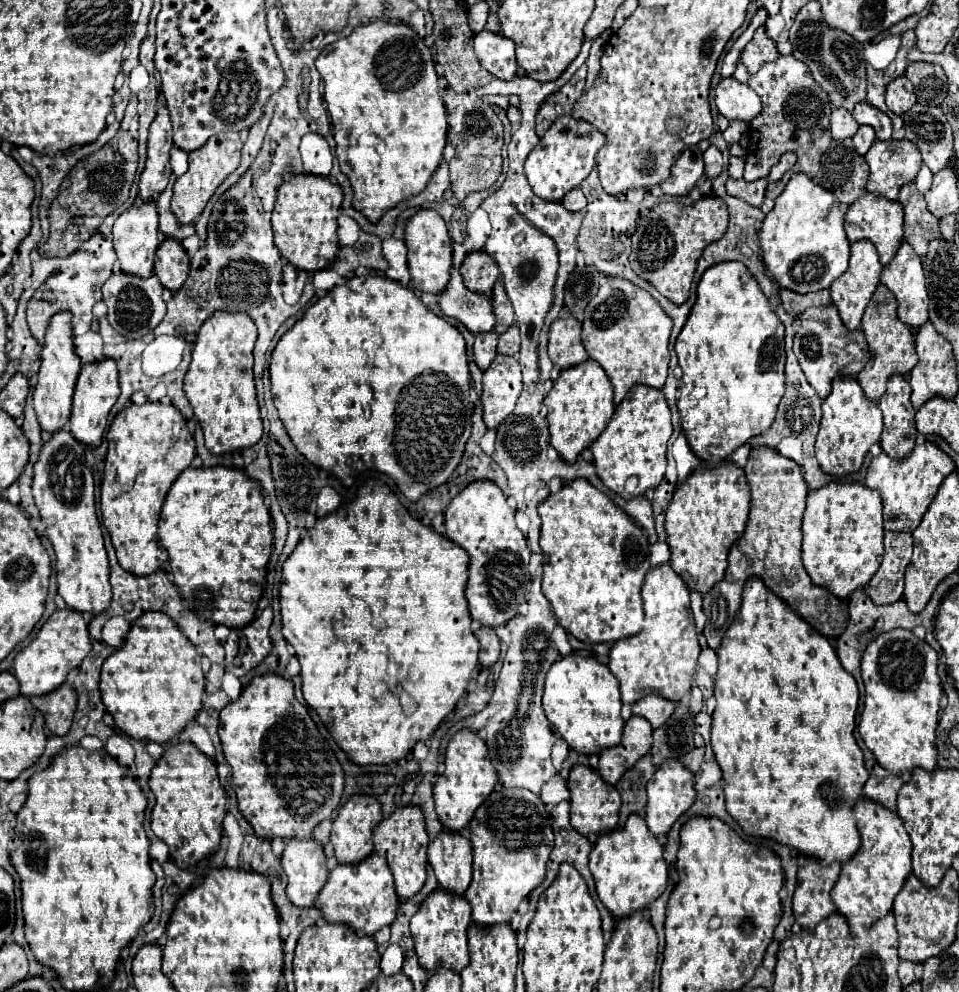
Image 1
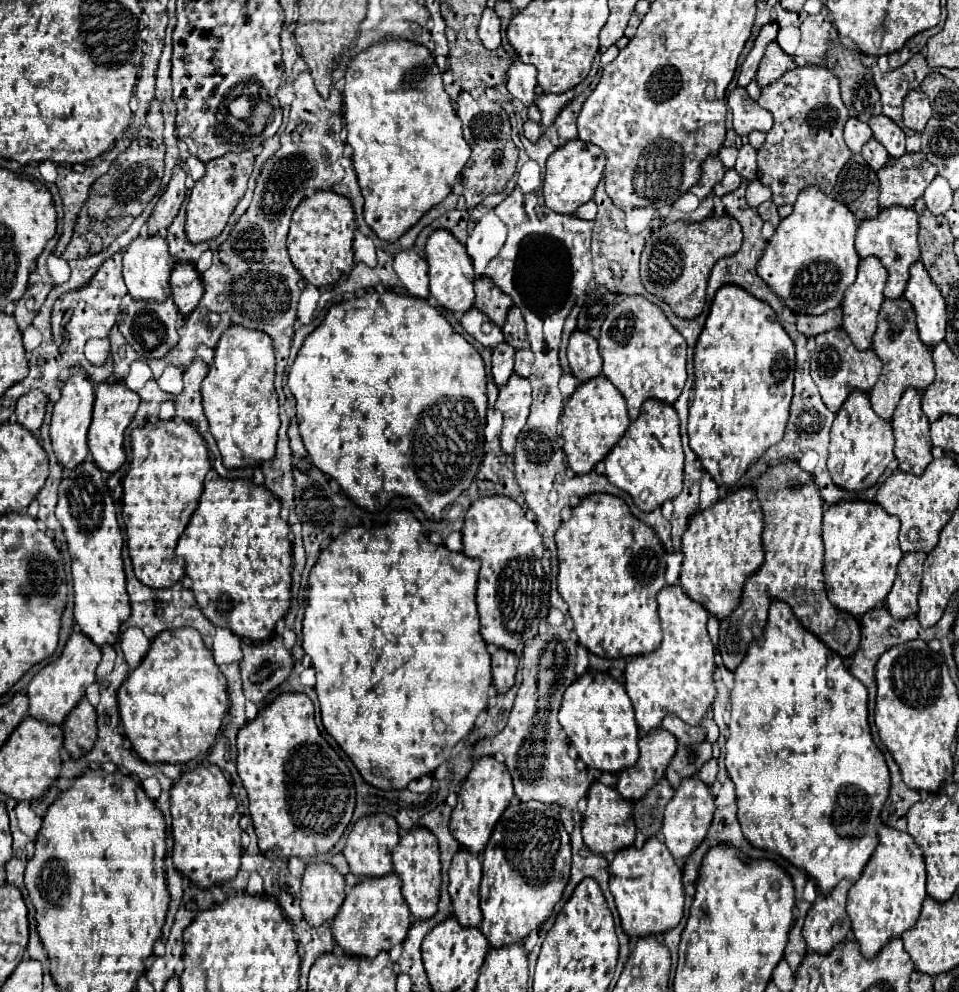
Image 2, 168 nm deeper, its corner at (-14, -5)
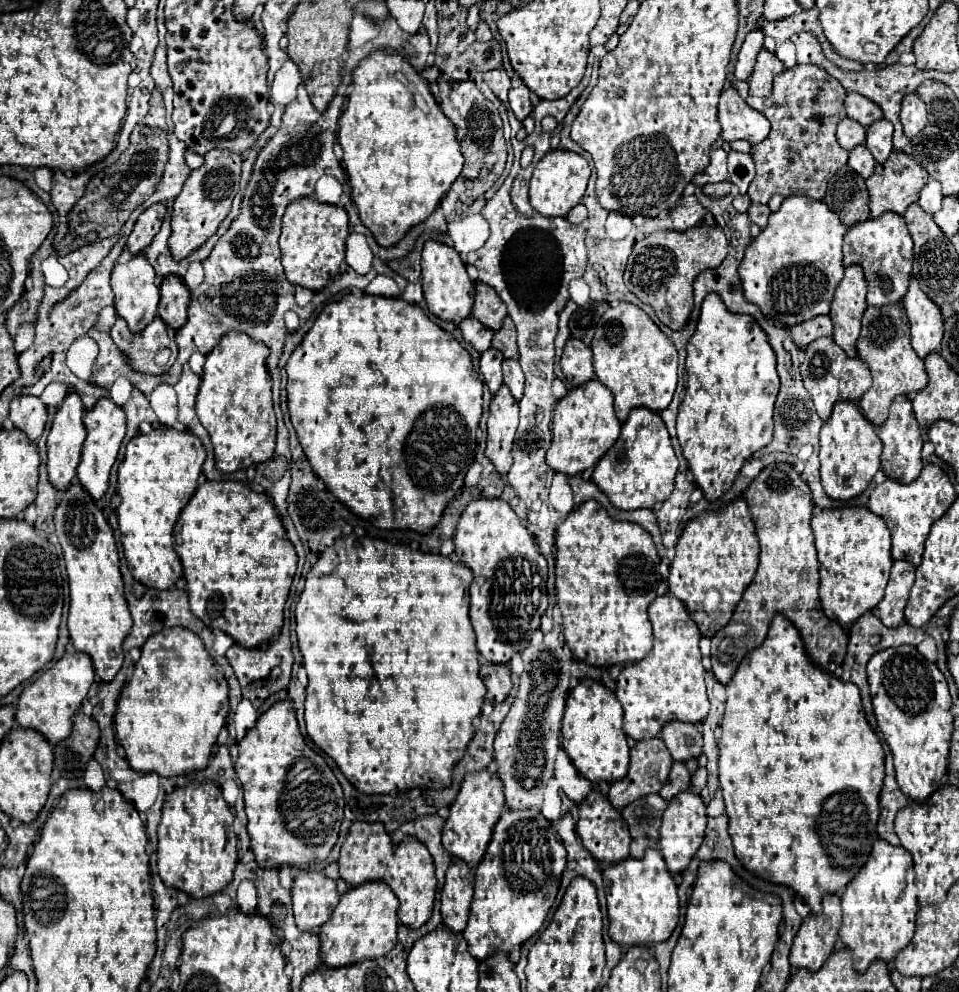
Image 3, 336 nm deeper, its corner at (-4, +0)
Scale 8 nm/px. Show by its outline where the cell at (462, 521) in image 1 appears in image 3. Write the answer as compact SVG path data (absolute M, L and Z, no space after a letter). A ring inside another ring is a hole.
M501 498L473 500L459 518L453 542L459 562L475 576L469 590L469 616L477 634L477 650L491 664L507 664L515 652L525 650L549 606L547 560L513 508Z

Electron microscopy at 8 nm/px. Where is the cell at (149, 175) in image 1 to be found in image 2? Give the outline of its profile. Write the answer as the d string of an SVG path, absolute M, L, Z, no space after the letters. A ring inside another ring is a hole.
M177 163L167 189L161 193L151 217L147 219L149 235L163 233L165 227L171 225L173 217L177 215L177 211L185 199L185 177L187 177L187 173L183 169L183 163Z

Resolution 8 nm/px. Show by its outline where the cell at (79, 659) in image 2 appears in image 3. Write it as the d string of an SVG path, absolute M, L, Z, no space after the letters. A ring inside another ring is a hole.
M67 652L61 660L55 662L55 666L39 676L31 686L27 686L17 702L17 726L31 728L39 732L43 738L49 740L49 744L57 744L65 740L73 730L73 716L79 712L89 686L95 680L95 670L87 654L81 652Z

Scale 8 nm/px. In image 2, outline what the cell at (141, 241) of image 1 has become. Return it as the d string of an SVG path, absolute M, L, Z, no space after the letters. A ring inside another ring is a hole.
M149 235L149 237L135 237L123 255L123 277L125 285L129 289L129 295L133 299L149 299L149 301L163 301L171 289L169 289L169 275L175 261L171 255L167 255L167 239L161 235Z

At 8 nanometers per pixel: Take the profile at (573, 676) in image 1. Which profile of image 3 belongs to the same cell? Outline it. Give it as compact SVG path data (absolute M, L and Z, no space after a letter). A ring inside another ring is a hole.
M585 678L573 692L569 692L569 698L565 702L561 736L563 750L569 754L579 774L585 776L589 782L611 784L625 778L629 770L629 746L623 732L623 712L615 694L607 690L601 682Z

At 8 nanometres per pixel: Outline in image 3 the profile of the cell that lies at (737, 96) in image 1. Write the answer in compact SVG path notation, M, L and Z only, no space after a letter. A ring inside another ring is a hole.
M733 86L719 96L719 122L725 142L747 140L749 144L759 144L769 134L769 122L761 112L749 108Z

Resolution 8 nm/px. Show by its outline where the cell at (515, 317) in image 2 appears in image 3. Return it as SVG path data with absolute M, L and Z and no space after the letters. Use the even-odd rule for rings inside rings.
M509 316L505 318L503 328L495 332L493 348L497 348L503 354L503 358L517 358L517 334L515 334L515 324Z

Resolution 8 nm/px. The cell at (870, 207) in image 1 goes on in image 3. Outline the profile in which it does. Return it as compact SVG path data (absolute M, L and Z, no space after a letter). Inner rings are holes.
M885 212L875 220L867 220L849 228L843 242L843 266L853 264L863 268L867 280L867 304L885 306L901 302L909 288L913 264L913 240L907 232L903 216Z

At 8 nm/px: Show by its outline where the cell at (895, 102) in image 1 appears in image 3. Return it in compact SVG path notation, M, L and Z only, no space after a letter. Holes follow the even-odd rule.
M909 94L901 102L901 124L907 138L913 138L917 132L921 132L929 120L927 120L927 108L921 102L917 94Z

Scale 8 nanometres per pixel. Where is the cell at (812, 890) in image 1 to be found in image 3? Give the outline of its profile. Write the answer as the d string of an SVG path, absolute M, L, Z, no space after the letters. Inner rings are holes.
M827 896L823 900L823 914L815 916L809 914L791 948L789 962L793 968L805 968L805 970L819 970L825 960L833 954L837 932L841 926L841 904L839 896Z

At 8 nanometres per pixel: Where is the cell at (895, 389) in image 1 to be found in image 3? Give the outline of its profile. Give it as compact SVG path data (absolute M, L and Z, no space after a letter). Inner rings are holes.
M897 396L891 404L889 410L889 418L887 422L879 428L879 438L883 442L883 452L881 452L881 470L885 472L887 478L893 478L897 482L913 482L921 468L923 468L923 460L921 460L921 448L923 448L923 436L919 436L919 424L915 420L911 402L907 396Z

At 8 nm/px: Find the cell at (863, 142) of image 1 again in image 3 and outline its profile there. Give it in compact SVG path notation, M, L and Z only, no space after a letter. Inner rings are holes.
M857 146L849 152L849 166L863 178L869 178L875 170L875 160L865 146Z

